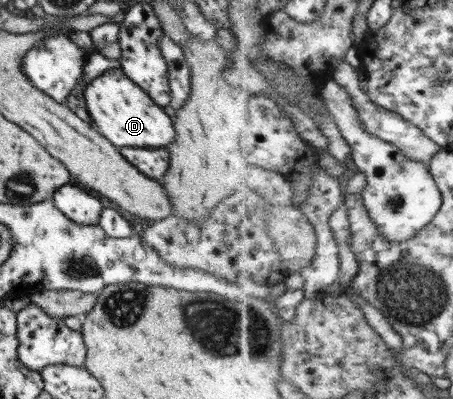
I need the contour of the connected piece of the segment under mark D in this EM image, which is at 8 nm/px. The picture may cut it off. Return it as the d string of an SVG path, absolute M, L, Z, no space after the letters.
M120 68L106 69L82 88L83 101L92 125L117 147L169 148L174 138L171 119L137 87Z

